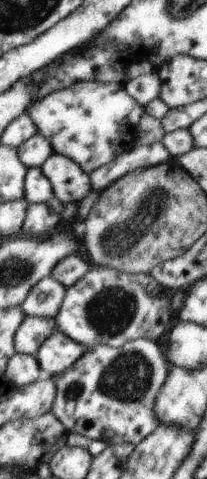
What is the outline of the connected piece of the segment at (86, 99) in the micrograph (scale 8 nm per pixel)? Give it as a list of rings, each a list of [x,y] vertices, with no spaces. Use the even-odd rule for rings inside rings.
[[[80,80],[39,100],[34,100],[26,113],[36,126],[37,133],[49,141],[54,154],[69,157],[90,175],[99,167],[114,161],[121,153],[132,149],[135,145],[135,130],[145,109],[128,95],[122,81]]]

